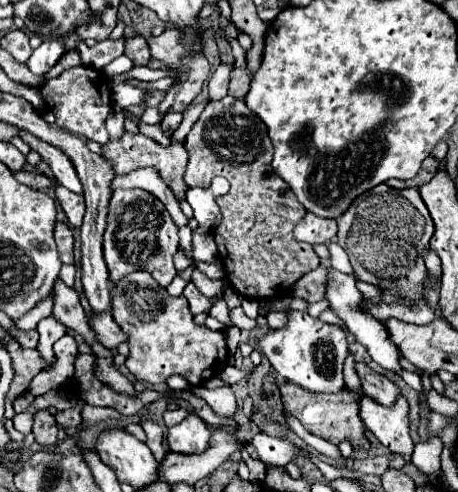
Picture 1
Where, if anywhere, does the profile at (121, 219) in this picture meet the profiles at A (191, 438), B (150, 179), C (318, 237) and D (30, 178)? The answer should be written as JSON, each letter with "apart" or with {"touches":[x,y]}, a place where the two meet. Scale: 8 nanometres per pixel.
{"A":"apart","B":{"touches":[155,197]},"C":"apart","D":"apart"}

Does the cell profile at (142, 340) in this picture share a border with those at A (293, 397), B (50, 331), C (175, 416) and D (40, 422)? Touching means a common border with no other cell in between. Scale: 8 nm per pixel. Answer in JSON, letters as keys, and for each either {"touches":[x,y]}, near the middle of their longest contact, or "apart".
{"A":"apart","B":"apart","C":"apart","D":"apart"}

